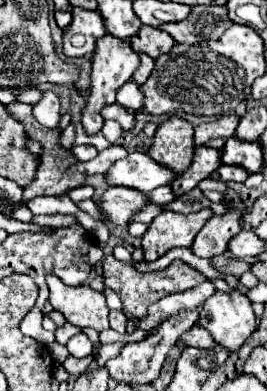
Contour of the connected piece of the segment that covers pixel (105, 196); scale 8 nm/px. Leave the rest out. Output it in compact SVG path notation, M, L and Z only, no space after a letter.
M122 187L106 189L100 197L100 203L96 203L102 217L120 227L124 227L128 219L146 205L148 201L144 193L136 193L134 189L122 189Z

